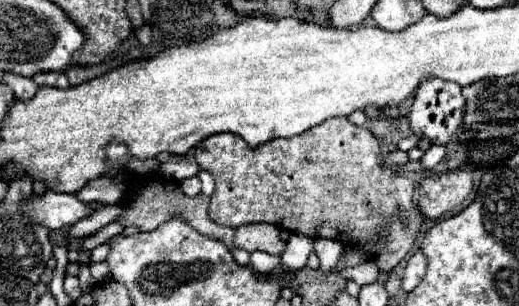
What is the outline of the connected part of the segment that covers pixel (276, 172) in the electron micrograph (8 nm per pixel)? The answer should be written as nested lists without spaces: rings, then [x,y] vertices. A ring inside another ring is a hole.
[[[348,117],[328,119],[326,123],[312,127],[310,131],[298,137],[272,139],[258,147],[250,147],[242,137],[234,133],[216,133],[198,143],[198,147],[194,149],[194,159],[204,171],[214,177],[216,183],[210,201],[210,219],[226,227],[240,227],[244,223],[264,221],[292,233],[304,233],[310,237],[330,237],[340,243],[358,245],[364,243],[370,235],[374,235],[374,231],[378,231],[382,219],[390,219],[392,227],[388,243],[384,247],[374,249],[370,257],[378,263],[380,271],[390,271],[406,257],[424,221],[424,215],[416,211],[416,205],[412,203],[414,183],[386,167],[378,139],[368,129],[360,129],[350,123]],[[398,209],[406,213],[406,225],[398,217]]]

